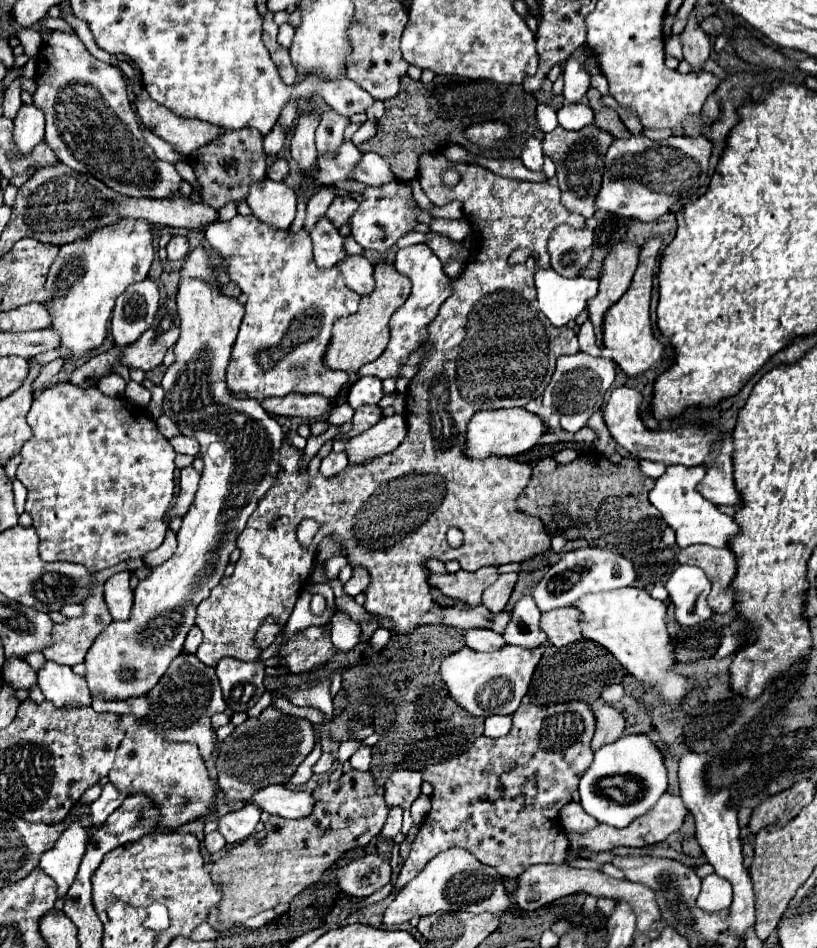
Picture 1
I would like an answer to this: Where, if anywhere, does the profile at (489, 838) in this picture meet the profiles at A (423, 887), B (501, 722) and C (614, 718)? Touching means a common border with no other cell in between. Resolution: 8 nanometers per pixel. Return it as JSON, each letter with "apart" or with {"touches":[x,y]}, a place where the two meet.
{"A":{"touches":[451,848]},"B":{"touches":[502,735]},"C":{"touches":[594,729]}}

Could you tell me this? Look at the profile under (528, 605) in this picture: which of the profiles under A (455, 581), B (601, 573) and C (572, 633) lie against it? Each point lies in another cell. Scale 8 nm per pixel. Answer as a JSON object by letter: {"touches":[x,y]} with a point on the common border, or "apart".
{"A":"apart","B":{"touches":[535,603]},"C":{"touches":[542,629]}}

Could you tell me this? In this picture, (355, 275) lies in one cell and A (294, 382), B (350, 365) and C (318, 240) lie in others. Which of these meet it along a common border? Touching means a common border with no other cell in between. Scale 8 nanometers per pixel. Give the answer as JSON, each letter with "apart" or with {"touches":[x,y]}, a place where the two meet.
{"A":{"touches":[345,283]},"B":{"touches":[374,280]},"C":{"touches":[343,260]}}

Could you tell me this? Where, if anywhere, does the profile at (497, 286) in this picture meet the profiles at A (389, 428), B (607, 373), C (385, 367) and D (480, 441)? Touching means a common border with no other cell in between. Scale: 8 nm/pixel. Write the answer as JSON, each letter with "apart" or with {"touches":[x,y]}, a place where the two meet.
{"A":{"touches":[390,451]},"B":{"touches":[554,368]},"C":{"touches":[436,313]},"D":{"touches":[466,433]}}

